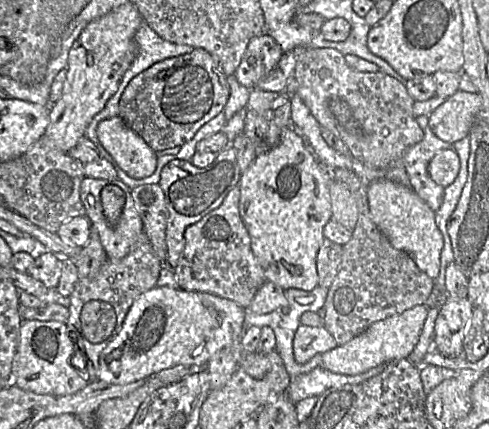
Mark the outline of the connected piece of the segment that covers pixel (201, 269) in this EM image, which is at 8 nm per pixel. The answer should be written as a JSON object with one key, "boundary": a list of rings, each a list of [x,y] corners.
{"boundary":[[[236,185],[227,193],[217,208],[185,229],[184,248],[177,265],[172,270],[181,289],[214,294],[232,300],[242,308],[247,309],[257,290],[267,280],[251,250],[248,230],[239,213],[239,198],[240,188]]]}

